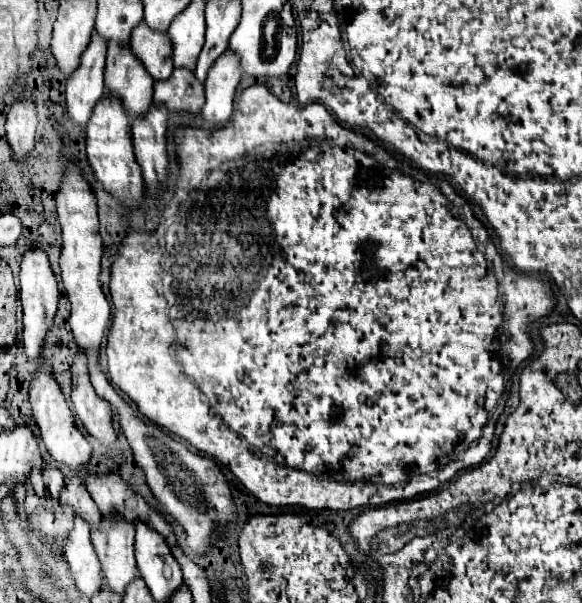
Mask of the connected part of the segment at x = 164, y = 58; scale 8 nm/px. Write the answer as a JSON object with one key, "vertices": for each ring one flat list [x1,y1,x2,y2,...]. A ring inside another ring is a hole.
{"vertices":[[140,23,132,33,130,49,154,81,164,81,172,75,172,47,166,33,154,33,146,23]]}

